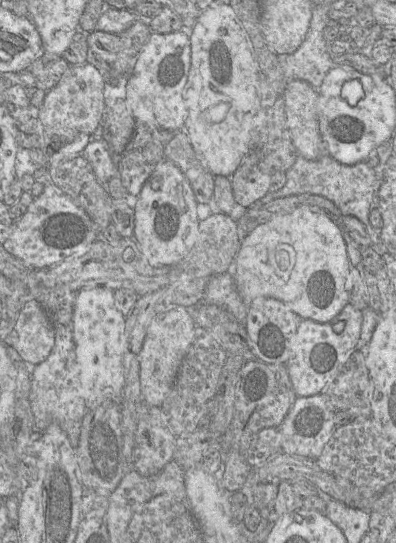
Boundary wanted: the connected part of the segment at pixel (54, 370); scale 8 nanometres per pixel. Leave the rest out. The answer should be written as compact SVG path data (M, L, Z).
M104 287L83 289L76 293L72 326L55 326L54 330L55 340L49 356L42 363L36 365L32 372L31 391L29 395L30 406L34 417L34 427L36 429L35 431L43 432L49 426L49 424L51 424L52 422L56 422L60 426L60 428L66 433L71 446L73 448L76 448L79 443L82 420L89 411L94 410L105 401L115 401L116 403L120 403L121 409L121 395L124 386L123 355L126 347L125 316L121 313L116 304L113 290Z

